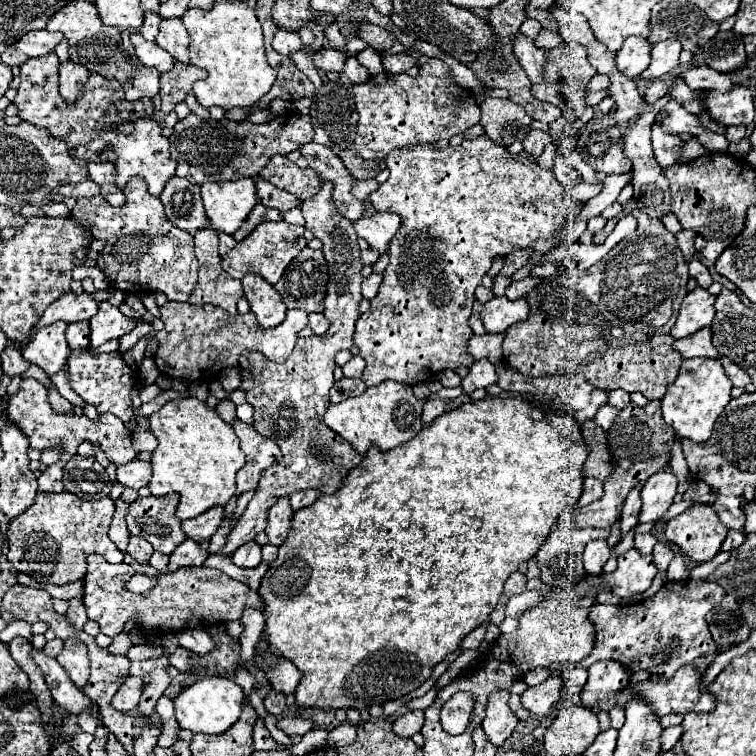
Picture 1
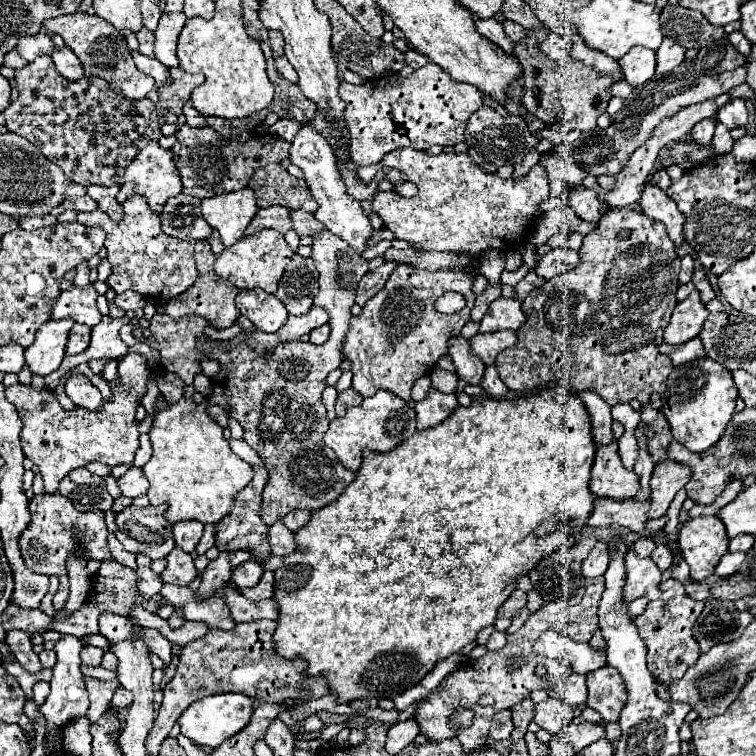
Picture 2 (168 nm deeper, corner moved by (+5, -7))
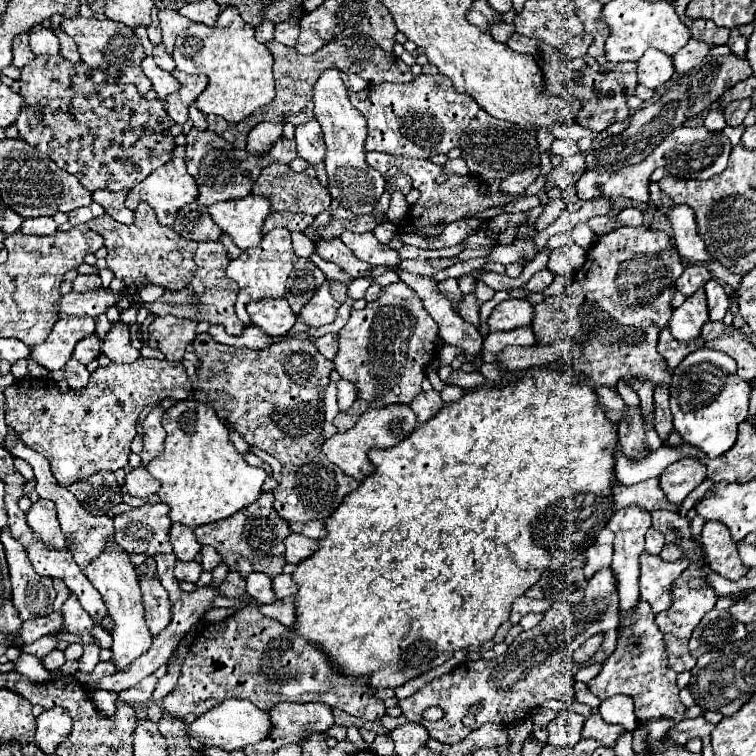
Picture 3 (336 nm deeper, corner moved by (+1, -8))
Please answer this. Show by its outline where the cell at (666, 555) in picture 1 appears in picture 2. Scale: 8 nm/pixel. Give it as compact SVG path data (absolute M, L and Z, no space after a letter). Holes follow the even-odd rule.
M658 545L654 551L652 551L652 561L658 565L660 571L668 571L674 563L674 557L670 553L670 549L666 545Z

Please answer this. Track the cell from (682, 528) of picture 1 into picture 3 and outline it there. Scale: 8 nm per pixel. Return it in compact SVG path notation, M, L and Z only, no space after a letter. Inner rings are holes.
M706 522L700 540L712 572L730 580L740 580L748 572L738 558L738 546L732 542L730 530L722 522Z

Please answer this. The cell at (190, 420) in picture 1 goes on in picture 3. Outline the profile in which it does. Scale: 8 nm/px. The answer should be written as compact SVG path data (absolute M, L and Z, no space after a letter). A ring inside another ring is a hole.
M182 400L162 416L166 430L164 452L146 470L160 480L160 500L170 506L170 520L196 528L218 522L250 506L266 480L262 468L250 466L228 438L228 428L220 422L214 408L198 400Z

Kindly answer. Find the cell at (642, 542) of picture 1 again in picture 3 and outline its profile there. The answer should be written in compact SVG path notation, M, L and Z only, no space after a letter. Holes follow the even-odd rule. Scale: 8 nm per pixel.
M650 528L648 532L646 532L646 552L648 554L660 554L660 550L664 548L664 536L658 532L658 530L654 530L654 528Z

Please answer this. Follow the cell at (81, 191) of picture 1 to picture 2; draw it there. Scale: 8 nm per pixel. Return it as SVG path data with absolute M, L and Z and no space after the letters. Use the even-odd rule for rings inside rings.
M88 195L68 197L66 201L62 201L62 207L64 207L64 209L74 209L74 211L94 211L94 209L98 209L96 201L90 199Z

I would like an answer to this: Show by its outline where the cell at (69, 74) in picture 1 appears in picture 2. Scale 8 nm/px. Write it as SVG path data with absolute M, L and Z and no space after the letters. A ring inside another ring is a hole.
M68 47L54 49L52 51L52 61L54 61L58 73L62 77L66 77L66 81L78 81L78 79L82 79L84 69L82 69L78 57Z

